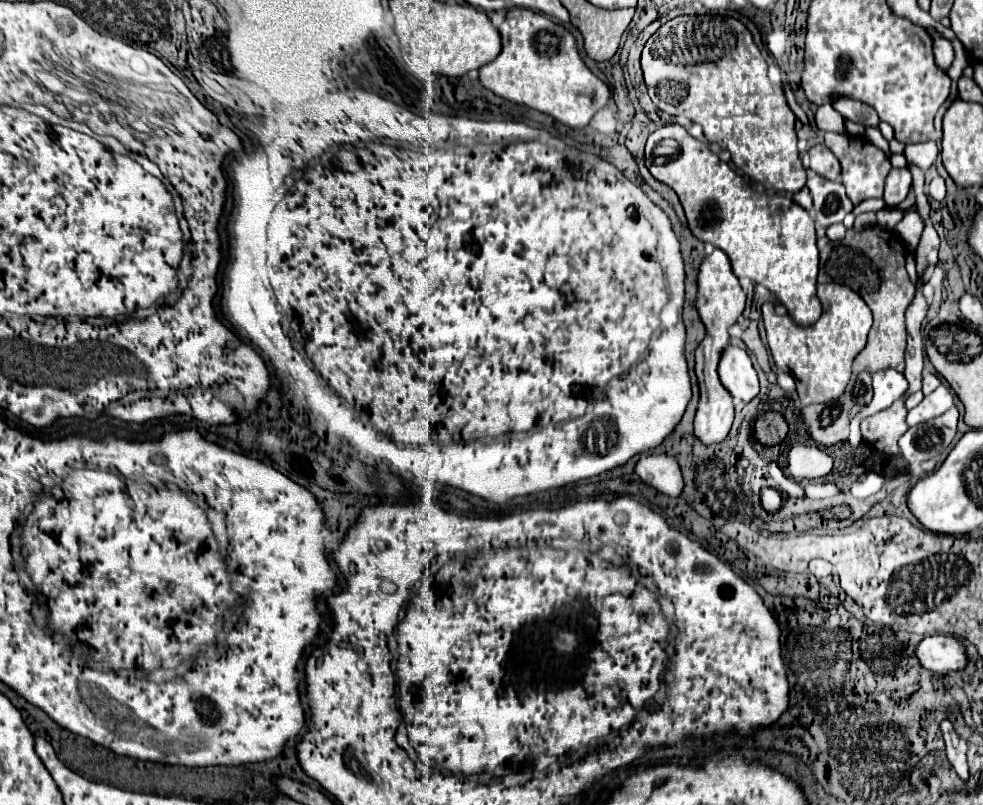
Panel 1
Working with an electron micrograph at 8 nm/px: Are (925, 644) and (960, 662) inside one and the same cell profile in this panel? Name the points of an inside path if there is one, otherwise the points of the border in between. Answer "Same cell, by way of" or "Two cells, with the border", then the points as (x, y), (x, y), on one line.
Same cell, by way of (944, 654)

